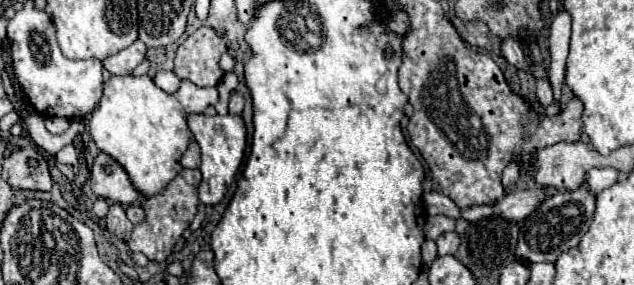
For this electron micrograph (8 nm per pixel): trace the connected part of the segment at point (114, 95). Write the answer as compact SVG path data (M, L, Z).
M111 75L103 85L101 103L91 113L89 133L95 145L125 167L133 185L145 197L161 193L181 171L179 159L191 141L185 113L203 113L205 107L215 105L219 99L217 87L201 89L188 80L182 80L181 84L184 88L167 95L149 75Z

